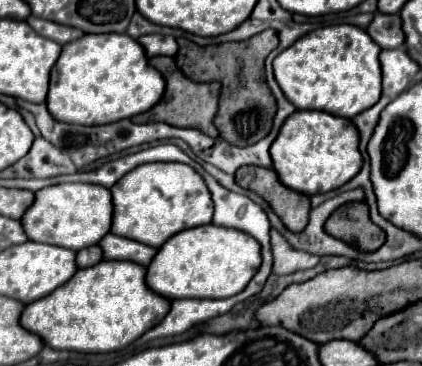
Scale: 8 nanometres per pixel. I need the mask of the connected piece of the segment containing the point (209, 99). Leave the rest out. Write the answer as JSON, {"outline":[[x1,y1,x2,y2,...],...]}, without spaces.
{"outline":[[155,56,155,58,149,58,149,64,155,66,165,82,167,82,167,88,165,88,165,94,161,98,159,104,155,104,151,110,143,112,143,114,137,114,133,116,131,120,133,122,167,122,171,126,179,126,179,128,199,128,201,132,205,132,207,136,211,138,217,138,219,132,213,124,213,118,217,114,217,104,219,104,219,96,221,96,221,84,219,82,209,82,209,84,199,84,199,82,193,82,189,80,175,64,173,58,169,56]]}

